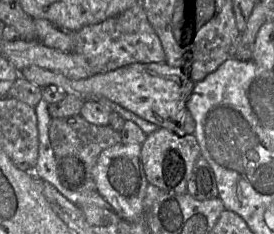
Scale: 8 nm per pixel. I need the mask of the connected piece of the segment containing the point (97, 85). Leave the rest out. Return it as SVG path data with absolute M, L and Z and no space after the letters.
M166 60L149 63L136 62L82 79L73 79L38 66L24 68L20 70L20 74L39 87L56 85L62 88L65 94L77 95L84 101L105 97L159 127L180 133L194 133L195 130L194 111L191 104L194 78Z

